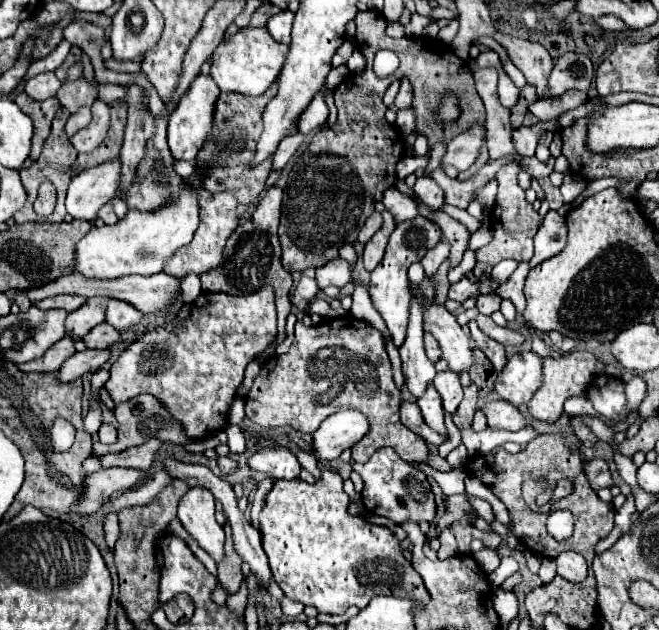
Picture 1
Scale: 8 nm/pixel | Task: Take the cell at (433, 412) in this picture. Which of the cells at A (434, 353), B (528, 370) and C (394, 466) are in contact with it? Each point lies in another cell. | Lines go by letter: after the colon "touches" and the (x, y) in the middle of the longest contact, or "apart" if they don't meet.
A: apart
B: apart
C: apart

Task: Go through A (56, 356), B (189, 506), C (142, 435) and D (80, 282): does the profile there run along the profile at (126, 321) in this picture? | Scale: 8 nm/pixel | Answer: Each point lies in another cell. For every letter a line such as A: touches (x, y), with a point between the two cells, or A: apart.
A: apart
B: apart
C: apart
D: touches (127, 303)

